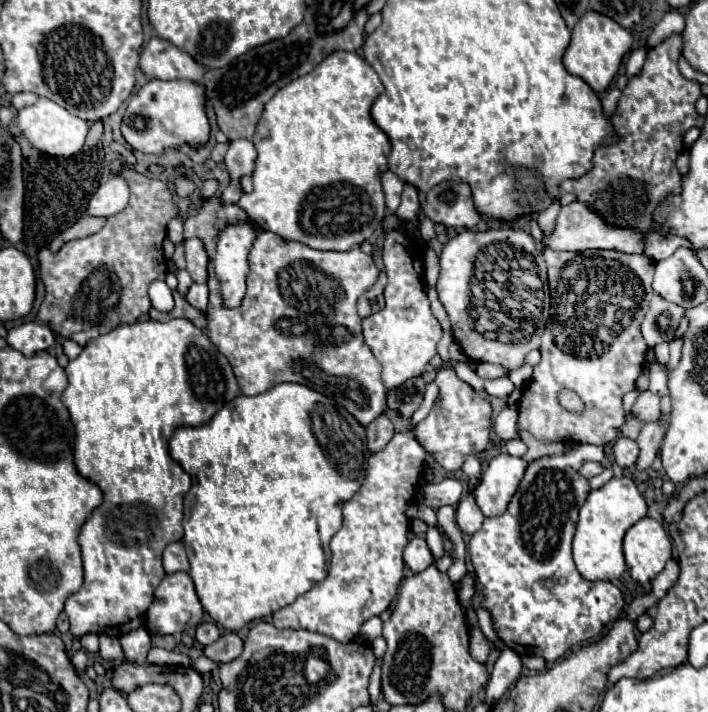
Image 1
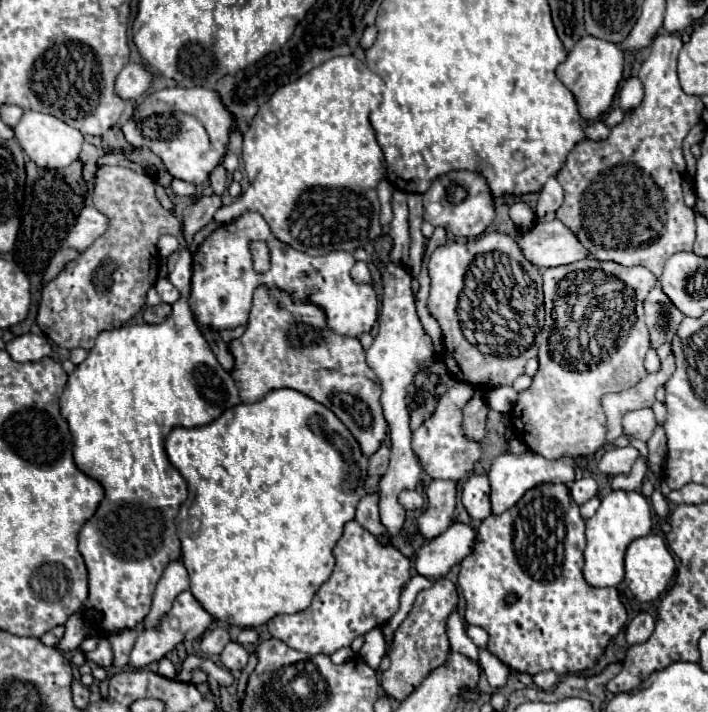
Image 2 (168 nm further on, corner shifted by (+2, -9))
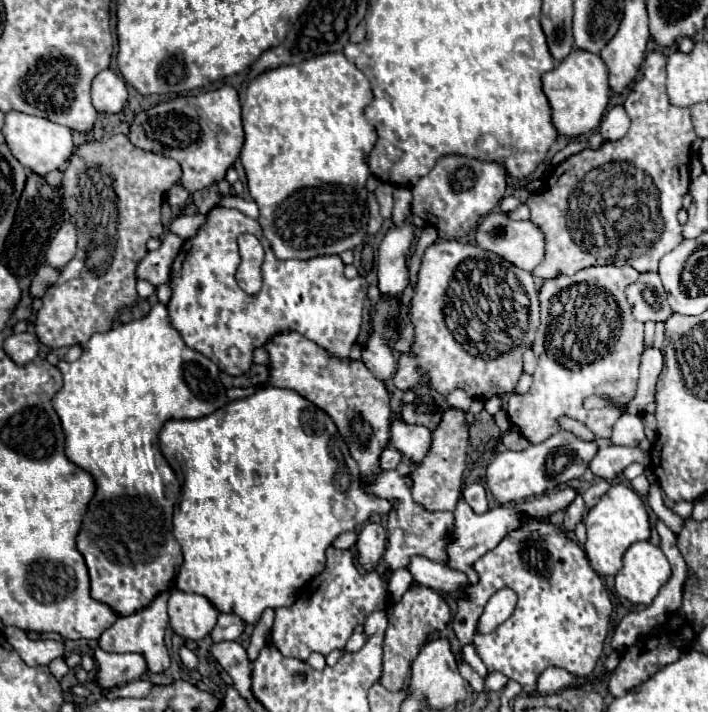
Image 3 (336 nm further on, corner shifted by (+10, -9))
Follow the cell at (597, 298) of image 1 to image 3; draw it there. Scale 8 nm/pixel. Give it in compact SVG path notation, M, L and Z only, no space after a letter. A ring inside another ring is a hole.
M603 265L543 283L539 293L541 325L531 347L539 359L537 371L525 395L511 393L507 399L511 421L531 443L541 443L557 433L559 415L583 421L597 439L611 437L611 427L625 413L615 403L627 405L633 399L643 353L643 323L633 317L625 299L625 287L637 281L637 277L639 273L629 265ZM589 395L605 395L611 403L603 409L589 411L583 407Z

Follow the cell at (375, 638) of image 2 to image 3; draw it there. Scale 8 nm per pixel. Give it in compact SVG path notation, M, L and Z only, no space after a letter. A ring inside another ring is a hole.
M358 625L355 628L355 632L351 635L351 639L347 641L347 651L359 651L361 647L363 647L363 643L365 643L365 633L363 633L363 626Z

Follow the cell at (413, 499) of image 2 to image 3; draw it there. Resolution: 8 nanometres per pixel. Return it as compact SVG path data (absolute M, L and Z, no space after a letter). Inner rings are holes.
M267 385L267 387L259 387L253 395L245 399L227 403L223 409L217 409L211 415L205 415L199 419L171 419L163 425L159 433L159 443L161 443L161 451L167 463L171 465L177 479L181 481L181 497L179 497L179 503L173 515L173 535L183 549L185 561L179 569L175 585L179 591L205 595L221 613L235 613L249 625L255 625L267 607L277 609L277 607L293 605L295 591L301 589L309 579L313 579L325 569L325 549L331 545L331 541L337 535L345 531L353 531L357 527L357 509L359 509L359 525L363 525L369 517L387 515L393 507L389 501L371 497L363 489L359 489L361 481L359 481L357 463L349 455L349 449L343 437L339 435L335 423L331 421L331 417L291 389L279 389L279 387Z

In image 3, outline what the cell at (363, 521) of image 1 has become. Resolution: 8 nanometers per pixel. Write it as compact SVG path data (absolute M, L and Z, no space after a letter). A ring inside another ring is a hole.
M333 547L327 549L327 565L315 583L317 585L305 585L293 605L275 609L271 641L285 657L305 661L311 653L327 655L333 649L345 649L353 629L361 625L369 613L383 609L389 599L387 581L381 573L359 573L351 551Z

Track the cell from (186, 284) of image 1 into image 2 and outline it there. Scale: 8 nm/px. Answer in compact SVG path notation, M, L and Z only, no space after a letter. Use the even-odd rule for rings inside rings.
M185 249L167 279L179 289L181 297L173 303L173 313L159 325L125 325L113 331L99 333L89 357L69 375L61 395L61 415L67 419L73 435L75 465L97 479L105 489L105 499L99 503L95 515L83 525L79 533L79 553L85 559L89 573L87 611L99 613L91 619L87 611L77 611L65 623L65 637L57 645L59 651L75 651L89 635L113 635L125 629L135 629L149 613L155 585L167 563L181 557L181 543L175 535L175 515L179 505L187 499L187 483L181 473L169 465L165 457L165 437L175 427L201 427L215 421L225 409L241 403L233 377L219 365L207 341L199 333L193 311L189 307L189 285L193 273L191 253Z

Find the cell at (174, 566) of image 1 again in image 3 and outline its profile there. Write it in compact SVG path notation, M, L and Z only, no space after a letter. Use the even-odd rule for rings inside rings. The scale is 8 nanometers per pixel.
M169 591L157 595L149 607L145 607L129 617L119 617L115 621L115 625L101 635L101 639L99 639L101 649L107 653L139 653L139 655L143 655L151 673L161 673L161 671L169 669L171 659L165 643L163 643L165 627L169 621L167 619L167 599L169 599Z

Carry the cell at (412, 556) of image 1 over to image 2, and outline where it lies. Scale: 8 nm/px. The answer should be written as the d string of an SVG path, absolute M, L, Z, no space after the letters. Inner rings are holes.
M465 523L451 525L443 535L425 543L415 555L415 569L429 579L443 577L455 563L471 553L475 531Z

